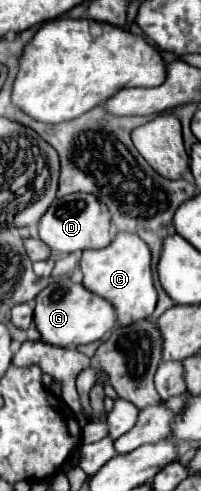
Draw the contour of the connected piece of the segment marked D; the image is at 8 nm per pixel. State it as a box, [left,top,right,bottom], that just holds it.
[38,193,112,253]

